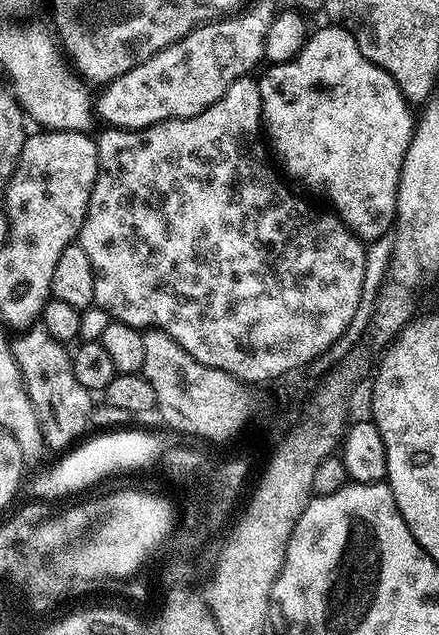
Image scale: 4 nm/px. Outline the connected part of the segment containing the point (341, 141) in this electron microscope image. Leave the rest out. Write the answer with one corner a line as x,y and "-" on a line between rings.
332,23
324,29
319,29
310,34
307,42
303,44
301,51
291,61
286,61
280,65
271,65
268,73
264,77
258,78
259,90
261,91
261,107
263,115
261,118
262,128
265,130
266,140
269,142
270,148
279,156
278,164
283,164
282,172
284,174
291,173
290,180
292,182
300,181
307,189
312,189
315,193
327,197
327,201
332,210
343,220
344,225
364,243
370,243
388,236
392,232
395,223
395,212
397,211
397,195
399,194
399,176
401,175
401,167
403,160
407,154
407,148
411,142
411,137
415,134
416,118
411,117
412,106
406,97
397,87
394,79
388,75
381,67
377,67
373,63
369,63
369,59
365,59
365,55
361,55
361,47
357,47
355,42
355,34
346,27
340,27
338,24

